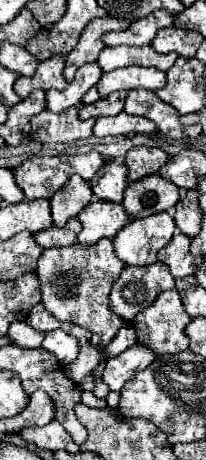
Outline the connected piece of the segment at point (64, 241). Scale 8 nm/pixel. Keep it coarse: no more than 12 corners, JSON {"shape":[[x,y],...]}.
{"shape":[[72,217],[62,229],[38,231],[34,239],[44,249],[76,243],[80,221]]}

